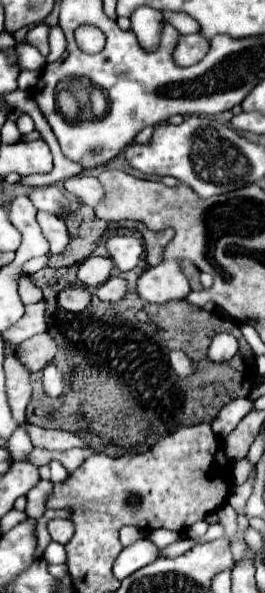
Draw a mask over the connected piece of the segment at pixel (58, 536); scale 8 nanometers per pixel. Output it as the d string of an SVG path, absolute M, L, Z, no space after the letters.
M53 518L47 528L49 528L53 542L59 542L59 544L67 544L75 532L75 524L67 518Z

